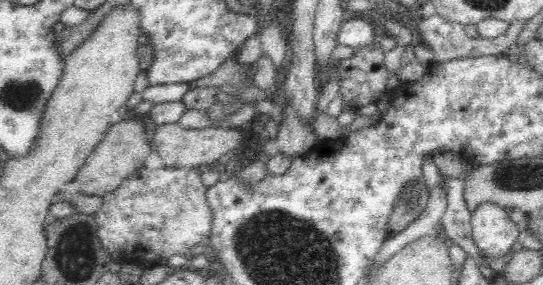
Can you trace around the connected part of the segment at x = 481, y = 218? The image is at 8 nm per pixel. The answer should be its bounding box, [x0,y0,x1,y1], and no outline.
[471,204,519,262]

